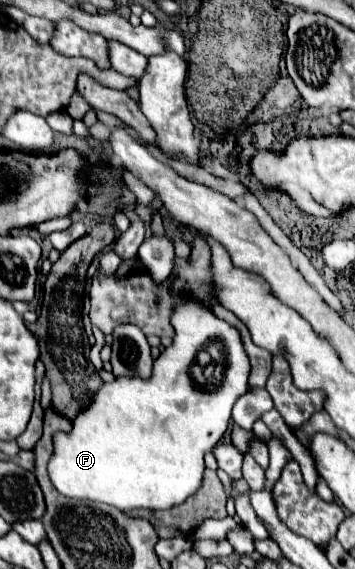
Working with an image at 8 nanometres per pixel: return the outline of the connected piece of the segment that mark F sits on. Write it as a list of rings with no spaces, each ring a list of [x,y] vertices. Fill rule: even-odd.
[[[184,293],[176,299],[172,307],[170,323],[174,331],[172,345],[162,351],[154,361],[154,371],[148,381],[140,377],[118,377],[112,383],[104,383],[102,389],[94,395],[94,405],[82,411],[74,423],[72,433],[54,435],[54,453],[50,457],[50,479],[54,487],[74,499],[90,499],[114,505],[122,513],[132,509],[170,509],[192,497],[202,485],[204,477],[204,453],[212,451],[214,445],[222,439],[230,423],[230,411],[240,395],[244,395],[250,377],[250,359],[244,351],[242,335],[236,327],[228,325],[224,319],[218,319],[210,307],[194,299],[190,293]],[[212,341],[220,341],[226,347],[226,373],[222,383],[212,391],[202,391],[196,387],[190,369],[196,363],[196,353]]]

